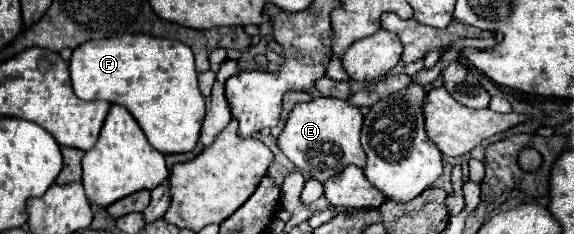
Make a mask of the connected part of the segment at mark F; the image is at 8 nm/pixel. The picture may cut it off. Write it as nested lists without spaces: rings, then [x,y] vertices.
[[[142,34],[92,40],[74,48],[70,78],[80,100],[106,100],[128,108],[148,142],[164,156],[194,150],[206,110],[204,96],[198,88],[194,56],[186,44]]]

